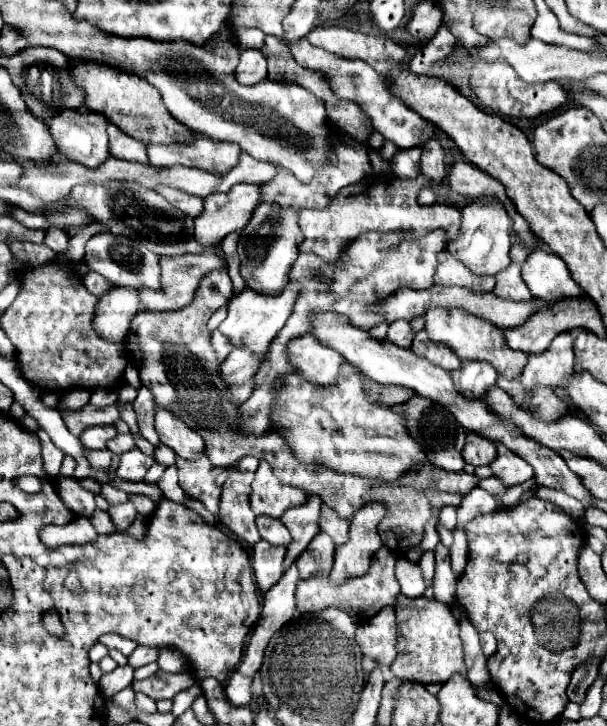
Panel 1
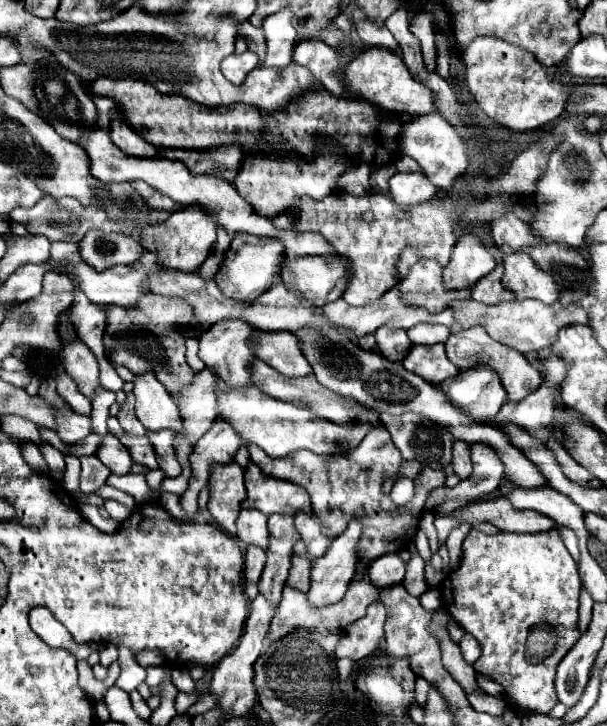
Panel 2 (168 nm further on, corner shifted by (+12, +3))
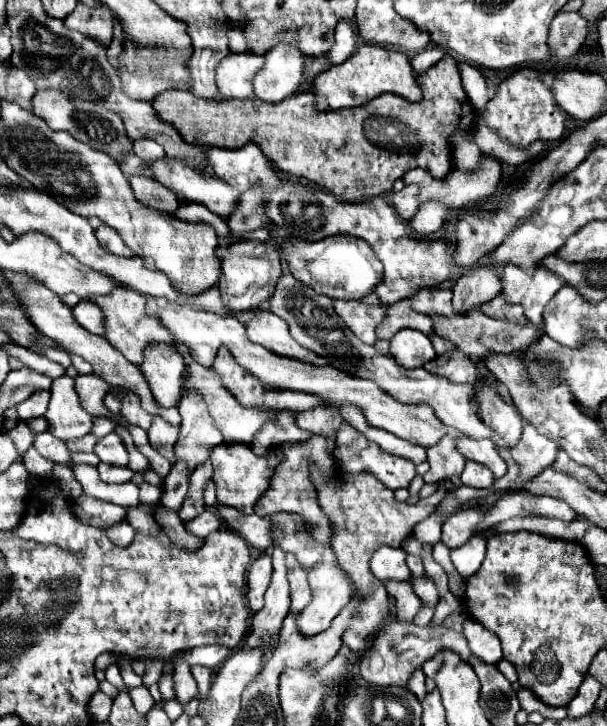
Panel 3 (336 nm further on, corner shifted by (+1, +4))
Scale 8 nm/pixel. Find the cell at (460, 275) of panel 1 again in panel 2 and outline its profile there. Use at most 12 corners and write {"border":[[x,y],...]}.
{"border":[[420,258],[398,282],[406,302],[430,312],[468,300],[472,290],[446,290],[442,266]]}

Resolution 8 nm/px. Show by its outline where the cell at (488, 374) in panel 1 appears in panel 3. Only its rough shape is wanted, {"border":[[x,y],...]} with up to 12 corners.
{"border":[[479,387],[481,421],[507,449],[521,439],[523,419],[493,387]]}

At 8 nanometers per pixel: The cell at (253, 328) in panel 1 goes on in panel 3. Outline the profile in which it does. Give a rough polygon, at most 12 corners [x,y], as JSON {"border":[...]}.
{"border":[[225,347],[215,357],[223,387],[255,409],[307,411],[323,399],[299,391],[267,391]]}

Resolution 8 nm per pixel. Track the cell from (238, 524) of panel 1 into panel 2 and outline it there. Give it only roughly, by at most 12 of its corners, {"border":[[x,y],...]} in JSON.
{"border":[[236,462],[212,468],[208,510],[236,536],[244,500],[244,468]]}

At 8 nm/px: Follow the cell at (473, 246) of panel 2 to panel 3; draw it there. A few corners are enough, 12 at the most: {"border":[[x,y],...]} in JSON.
{"border":[[493,267],[469,269],[453,287],[467,313],[501,293]]}

